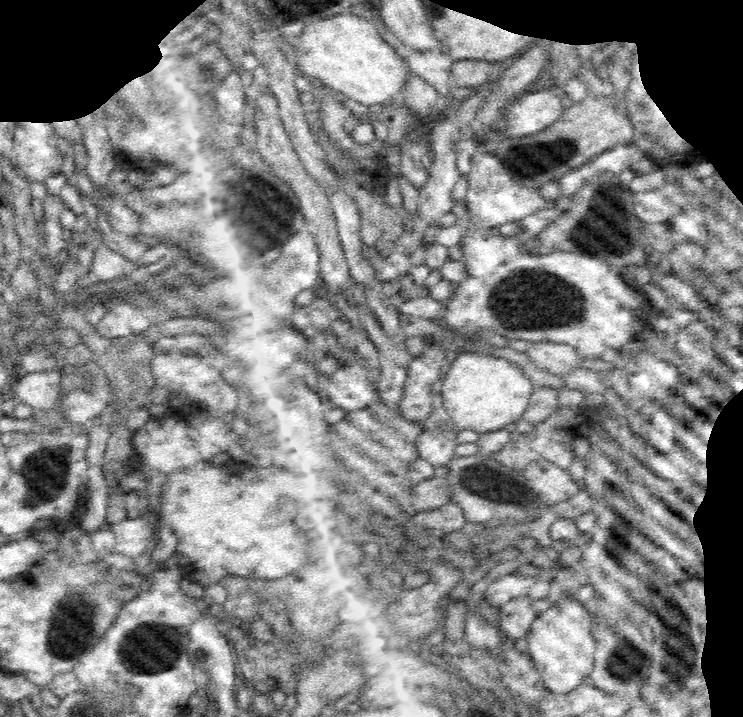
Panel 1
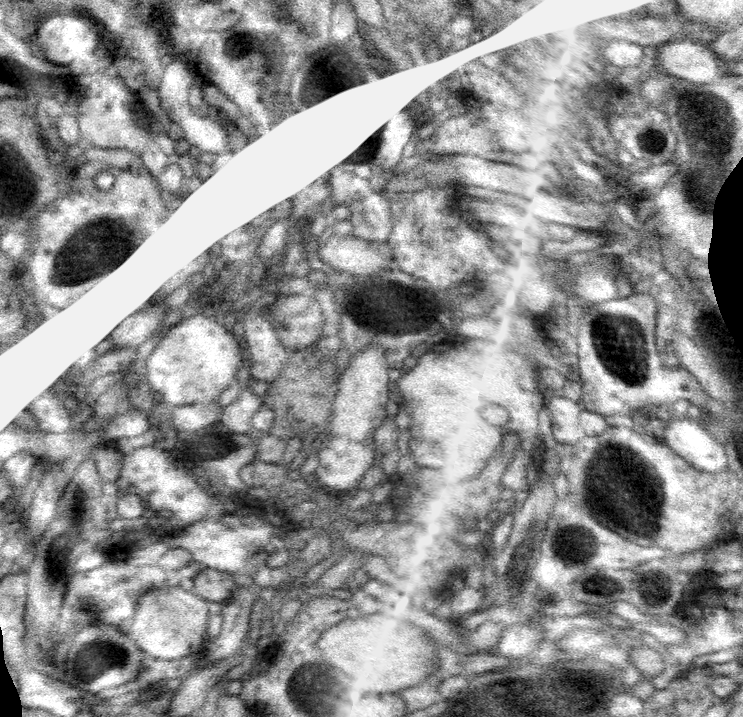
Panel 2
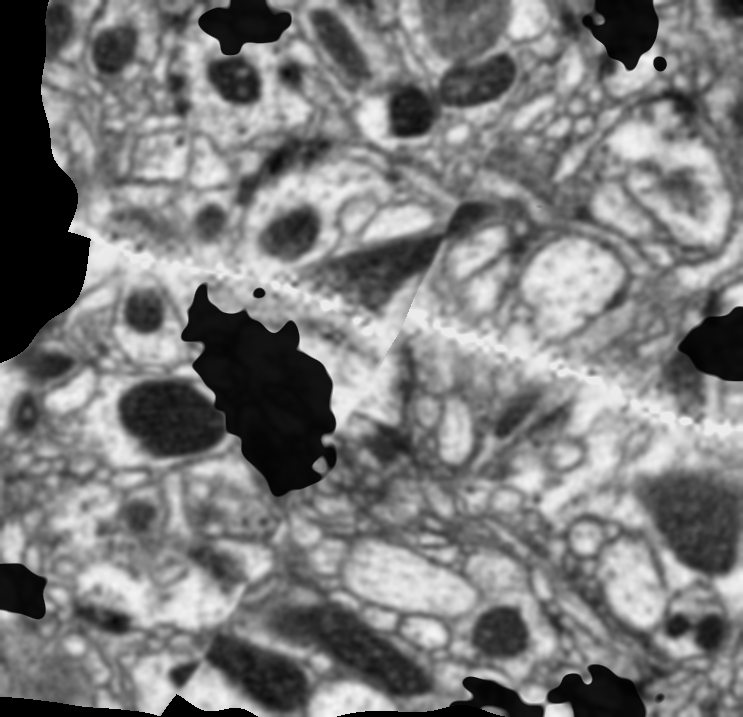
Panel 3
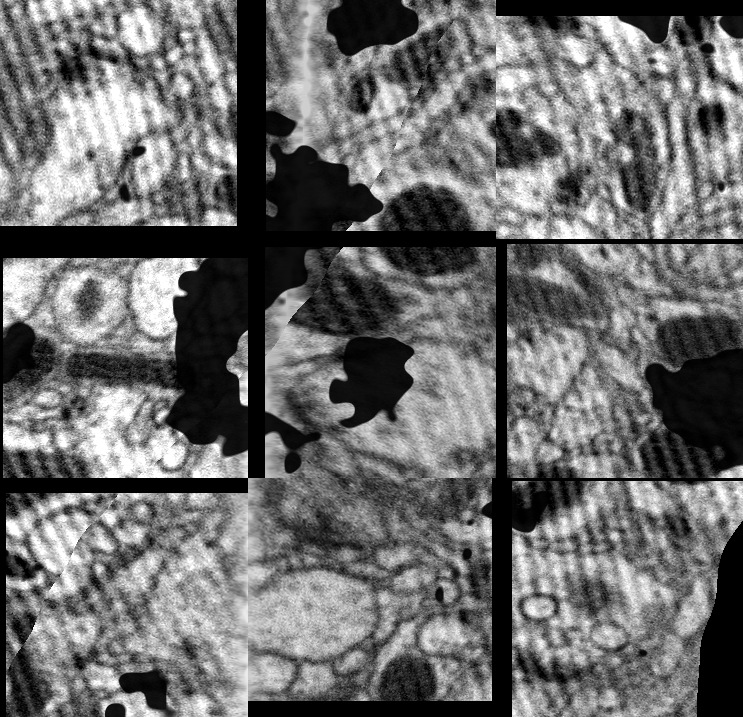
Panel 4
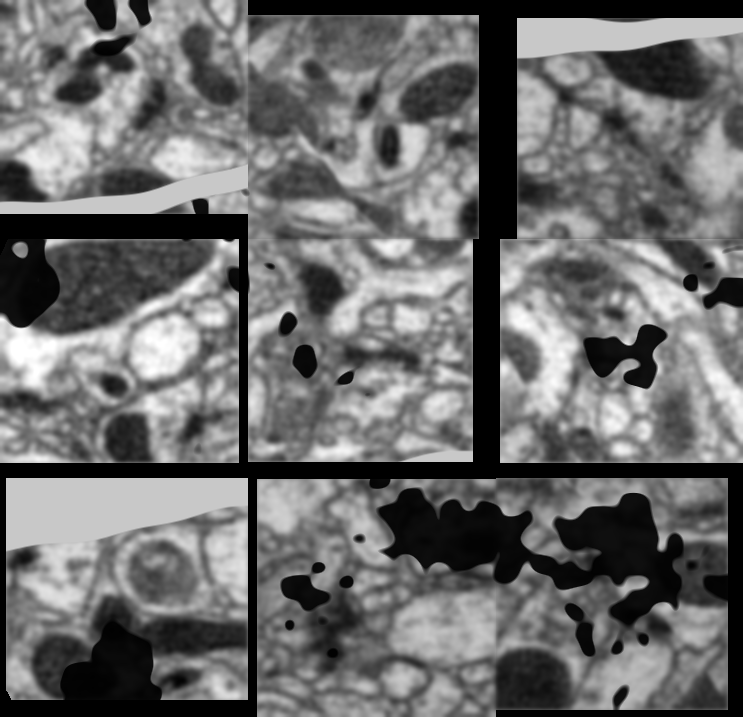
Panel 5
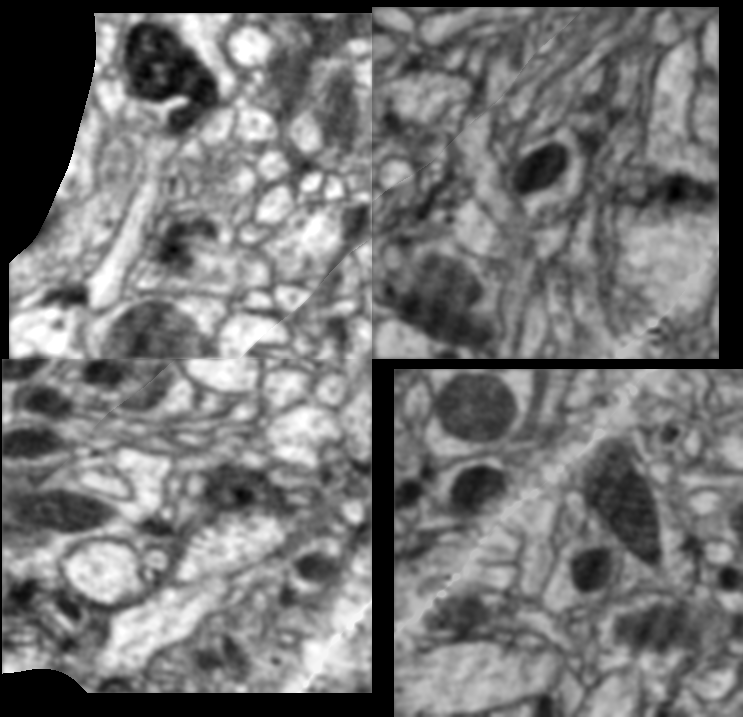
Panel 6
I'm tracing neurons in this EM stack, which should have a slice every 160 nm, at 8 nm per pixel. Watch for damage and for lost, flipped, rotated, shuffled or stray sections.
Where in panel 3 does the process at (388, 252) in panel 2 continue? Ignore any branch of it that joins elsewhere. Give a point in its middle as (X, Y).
(402, 221)

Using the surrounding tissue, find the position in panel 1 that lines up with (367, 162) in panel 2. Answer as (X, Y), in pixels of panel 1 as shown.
(260, 250)

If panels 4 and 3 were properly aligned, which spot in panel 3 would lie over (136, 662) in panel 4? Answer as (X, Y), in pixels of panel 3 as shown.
(550, 659)

